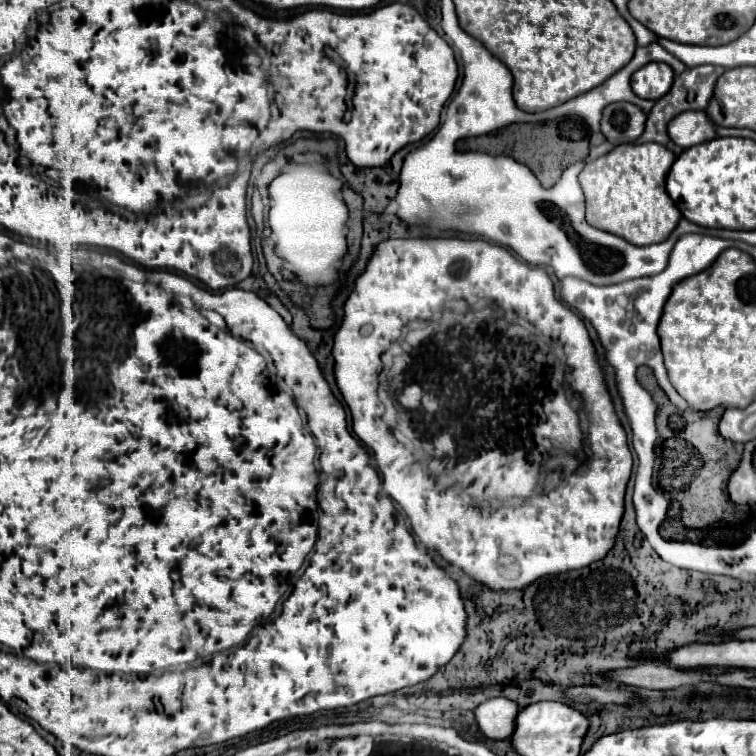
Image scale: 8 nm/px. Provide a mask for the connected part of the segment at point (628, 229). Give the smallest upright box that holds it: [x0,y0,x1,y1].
[578,144,682,244]

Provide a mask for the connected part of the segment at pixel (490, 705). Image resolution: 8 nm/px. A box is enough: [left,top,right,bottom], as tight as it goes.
[474,698,520,740]

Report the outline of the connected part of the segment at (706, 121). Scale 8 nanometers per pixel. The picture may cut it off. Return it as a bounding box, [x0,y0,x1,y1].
[668,112,716,148]

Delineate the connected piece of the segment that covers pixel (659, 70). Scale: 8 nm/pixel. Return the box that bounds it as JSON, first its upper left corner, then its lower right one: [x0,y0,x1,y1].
[632,62,674,100]

